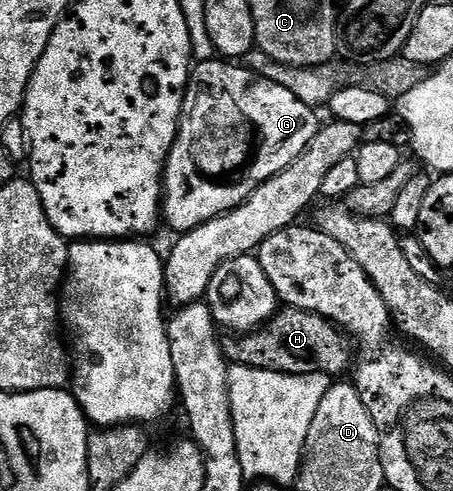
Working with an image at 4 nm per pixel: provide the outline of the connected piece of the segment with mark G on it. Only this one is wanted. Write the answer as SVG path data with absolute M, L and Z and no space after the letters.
M223 58L205 60L201 62L201 70L205 70L205 74L201 70L193 70L193 75L203 86L230 86L234 80L239 87L239 100L243 95L247 98L245 102L253 102L253 118L261 126L261 134L263 134L261 158L259 158L257 166L253 168L253 172L249 174L249 180L243 182L243 186L223 190L223 188L211 188L211 186L199 188L197 182L181 182L181 172L183 172L181 168L185 162L183 162L183 154L177 152L177 170L171 170L173 176L169 174L169 192L163 192L161 201L161 212L165 217L165 224L168 224L175 234L193 230L197 226L217 218L221 213L231 212L245 203L253 194L253 190L257 190L257 186L269 182L269 178L273 178L278 172L291 165L306 150L309 142L313 142L317 130L321 127L320 113L316 109L310 108L305 102L301 102L301 98L289 94L289 90L285 90L285 86L277 86L262 78L256 79L254 81L256 84L250 86L251 80L253 81L250 71L242 70L243 72L239 72L233 77L230 67L232 68L232 65Z

